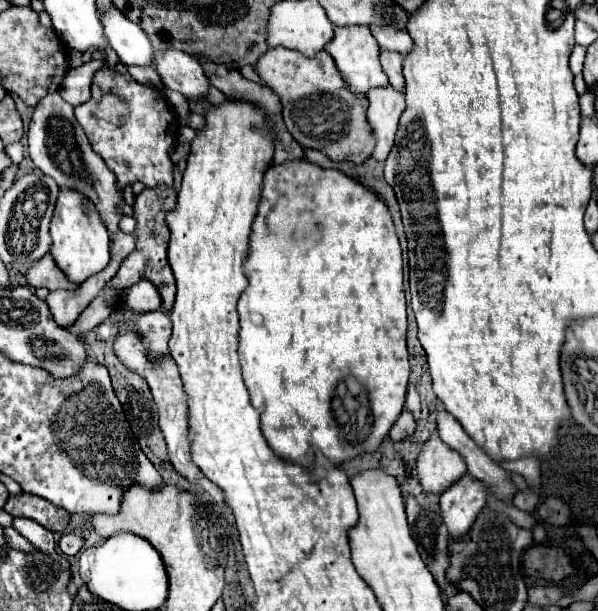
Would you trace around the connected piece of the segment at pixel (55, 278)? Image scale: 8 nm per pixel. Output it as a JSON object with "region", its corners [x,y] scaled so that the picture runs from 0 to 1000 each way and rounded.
{"region":[[[79,416],[79,419],[72,419],[45,448],[45,458],[48,458],[48,465],[55,468],[55,471],[65,471],[65,468],[72,468],[72,471],[79,471],[79,475],[125,475],[129,471],[129,465],[122,465],[102,442],[99,442],[99,435],[92,432],[92,426],[89,426],[89,419],[85,416]]]}

